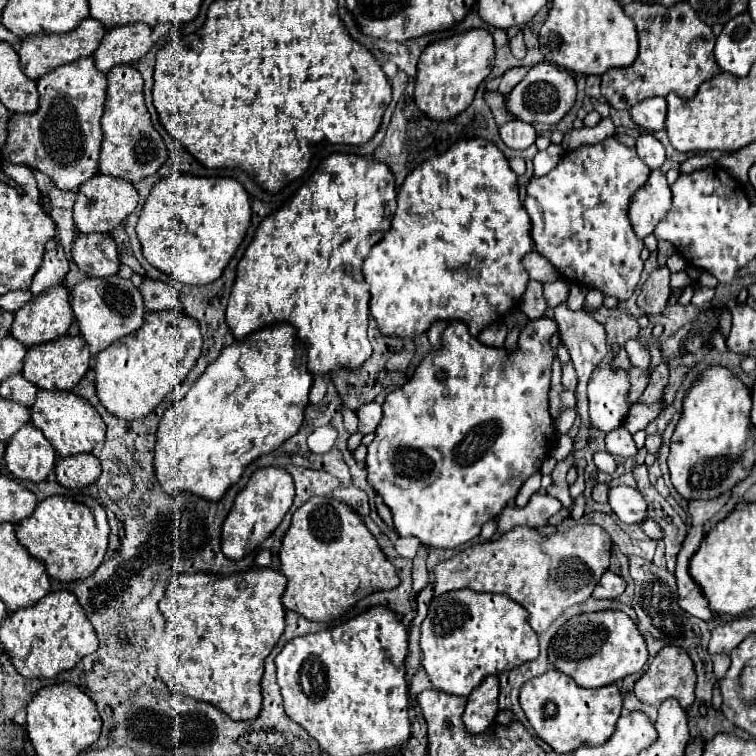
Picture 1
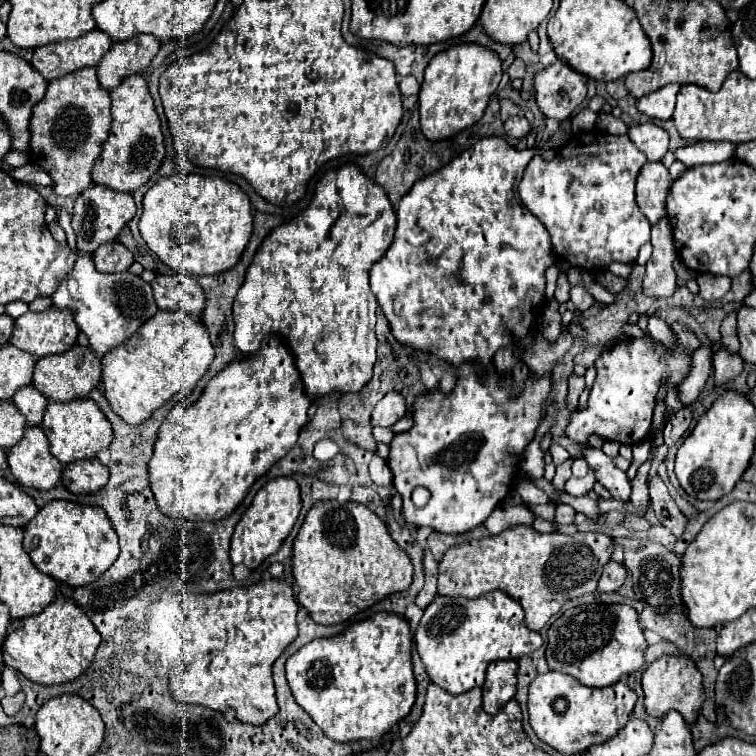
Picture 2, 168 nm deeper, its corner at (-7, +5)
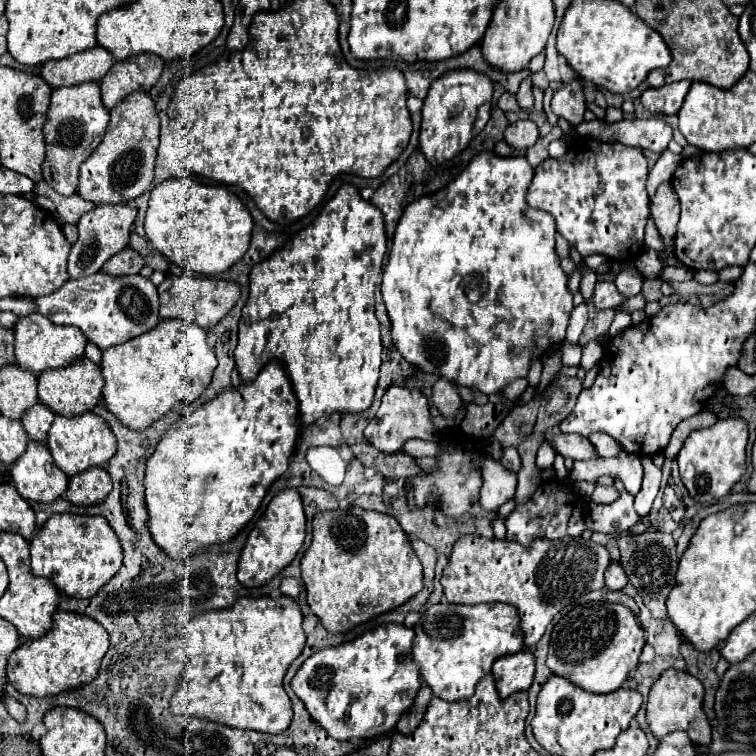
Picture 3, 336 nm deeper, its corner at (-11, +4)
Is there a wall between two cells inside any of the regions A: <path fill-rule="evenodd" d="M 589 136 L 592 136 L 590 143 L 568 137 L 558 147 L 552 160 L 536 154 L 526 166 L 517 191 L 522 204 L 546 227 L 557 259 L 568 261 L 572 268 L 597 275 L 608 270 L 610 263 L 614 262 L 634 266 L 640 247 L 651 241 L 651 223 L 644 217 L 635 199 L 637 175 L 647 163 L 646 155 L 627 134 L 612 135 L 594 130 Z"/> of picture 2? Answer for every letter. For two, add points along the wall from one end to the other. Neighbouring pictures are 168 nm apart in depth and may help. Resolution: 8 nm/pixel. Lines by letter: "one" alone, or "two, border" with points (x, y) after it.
A: one

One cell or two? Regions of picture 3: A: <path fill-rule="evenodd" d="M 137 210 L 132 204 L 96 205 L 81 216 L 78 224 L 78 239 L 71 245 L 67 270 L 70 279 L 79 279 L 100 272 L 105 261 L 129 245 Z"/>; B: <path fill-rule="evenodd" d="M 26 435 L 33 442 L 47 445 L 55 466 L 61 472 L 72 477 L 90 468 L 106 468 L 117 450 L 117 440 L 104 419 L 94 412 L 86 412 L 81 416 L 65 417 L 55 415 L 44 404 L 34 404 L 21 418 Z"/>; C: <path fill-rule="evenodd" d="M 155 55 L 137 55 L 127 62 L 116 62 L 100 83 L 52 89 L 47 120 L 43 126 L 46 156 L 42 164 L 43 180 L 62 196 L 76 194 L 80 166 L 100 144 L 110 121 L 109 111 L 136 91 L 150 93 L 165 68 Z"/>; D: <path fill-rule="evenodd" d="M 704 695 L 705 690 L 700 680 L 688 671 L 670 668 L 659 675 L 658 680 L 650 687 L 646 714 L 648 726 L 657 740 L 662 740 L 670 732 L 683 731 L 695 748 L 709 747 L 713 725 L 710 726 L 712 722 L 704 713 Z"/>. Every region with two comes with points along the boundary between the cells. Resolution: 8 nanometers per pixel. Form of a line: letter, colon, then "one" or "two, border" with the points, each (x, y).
A: one
B: two, border (55, 415), (47, 431), (47, 444)
C: two, border (99, 83), (101, 103), (108, 111)
D: one

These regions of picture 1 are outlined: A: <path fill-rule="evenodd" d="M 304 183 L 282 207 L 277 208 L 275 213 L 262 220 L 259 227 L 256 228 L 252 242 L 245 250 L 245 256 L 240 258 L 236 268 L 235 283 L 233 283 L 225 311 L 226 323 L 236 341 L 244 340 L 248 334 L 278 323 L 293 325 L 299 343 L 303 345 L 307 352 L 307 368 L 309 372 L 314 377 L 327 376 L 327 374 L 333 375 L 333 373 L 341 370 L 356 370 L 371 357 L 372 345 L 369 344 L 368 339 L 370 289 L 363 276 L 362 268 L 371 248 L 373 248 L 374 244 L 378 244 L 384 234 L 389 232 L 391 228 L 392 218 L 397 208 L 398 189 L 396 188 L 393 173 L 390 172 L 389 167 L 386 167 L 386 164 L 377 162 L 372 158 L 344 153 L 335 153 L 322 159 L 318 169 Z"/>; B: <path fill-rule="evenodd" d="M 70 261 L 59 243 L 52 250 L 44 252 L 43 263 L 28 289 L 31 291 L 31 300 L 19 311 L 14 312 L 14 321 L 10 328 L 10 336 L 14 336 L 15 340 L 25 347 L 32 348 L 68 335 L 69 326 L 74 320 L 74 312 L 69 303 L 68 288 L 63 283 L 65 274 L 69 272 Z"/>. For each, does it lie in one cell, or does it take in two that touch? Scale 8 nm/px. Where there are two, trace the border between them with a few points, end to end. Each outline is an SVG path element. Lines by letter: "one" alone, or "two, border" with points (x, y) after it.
A: one
B: two, border (62, 284), (58, 283), (51, 286), (31, 300)

